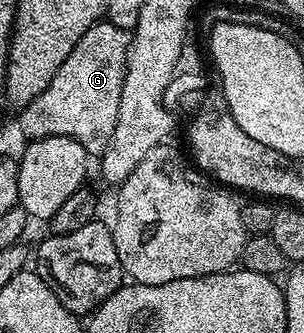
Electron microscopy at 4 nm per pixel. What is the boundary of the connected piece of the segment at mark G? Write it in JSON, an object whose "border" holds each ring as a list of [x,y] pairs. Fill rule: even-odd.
{"border":[[[105,19],[92,26],[76,43],[72,55],[64,59],[52,83],[17,114],[18,129],[26,136],[25,140],[67,137],[76,139],[87,154],[101,155],[112,139],[112,131],[116,131],[131,36],[131,30],[116,27]]]}

